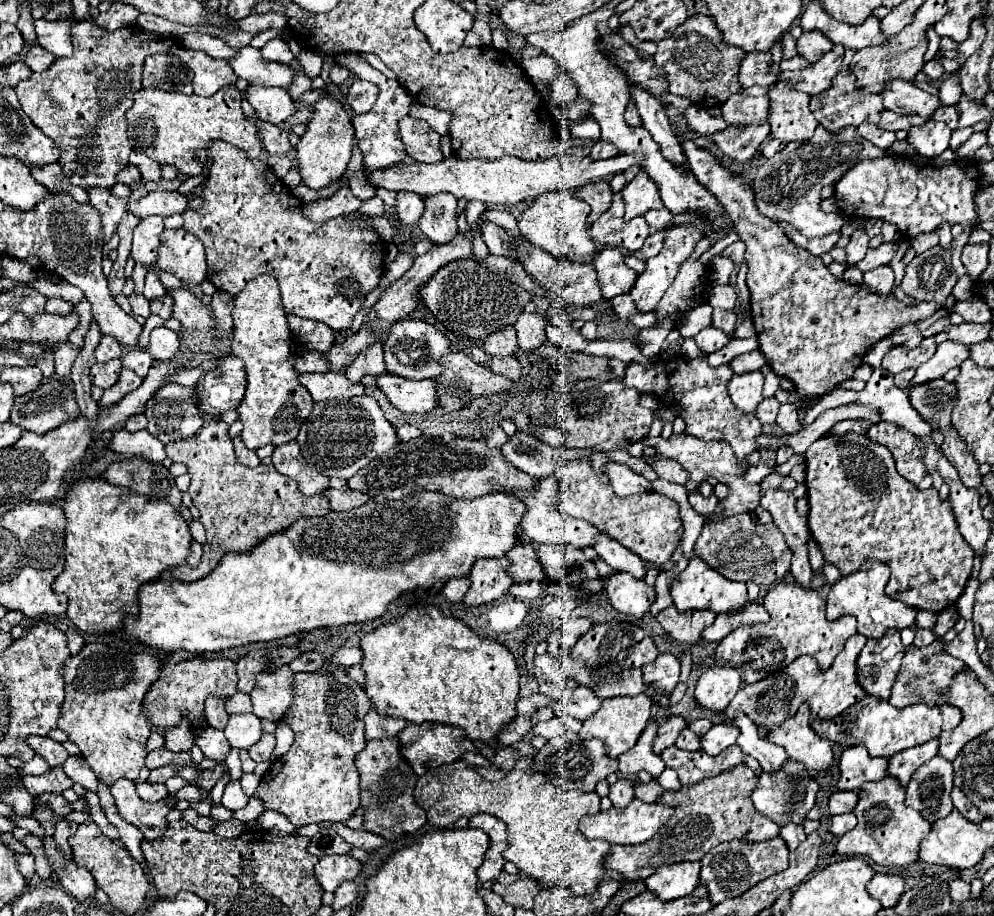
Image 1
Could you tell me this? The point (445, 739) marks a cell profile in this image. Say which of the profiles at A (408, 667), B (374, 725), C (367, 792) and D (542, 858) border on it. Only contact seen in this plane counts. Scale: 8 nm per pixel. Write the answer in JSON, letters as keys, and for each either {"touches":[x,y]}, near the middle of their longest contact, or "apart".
{"A":{"touches":[445,724]},"B":{"touches":[403,728]},"C":{"touches":[404,757]},"D":{"touches":[440,766]}}

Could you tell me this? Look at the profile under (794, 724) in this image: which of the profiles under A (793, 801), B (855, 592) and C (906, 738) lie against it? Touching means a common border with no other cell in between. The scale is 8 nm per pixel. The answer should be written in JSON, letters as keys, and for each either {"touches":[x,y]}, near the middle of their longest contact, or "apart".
{"A":{"touches":[803,764]},"B":"apart","C":{"touches":[827,739]}}

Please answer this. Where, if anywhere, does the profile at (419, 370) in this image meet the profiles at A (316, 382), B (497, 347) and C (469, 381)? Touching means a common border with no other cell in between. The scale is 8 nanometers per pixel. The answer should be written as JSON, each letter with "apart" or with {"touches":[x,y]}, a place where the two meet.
{"A":"apart","B":"apart","C":{"touches":[441,365]}}

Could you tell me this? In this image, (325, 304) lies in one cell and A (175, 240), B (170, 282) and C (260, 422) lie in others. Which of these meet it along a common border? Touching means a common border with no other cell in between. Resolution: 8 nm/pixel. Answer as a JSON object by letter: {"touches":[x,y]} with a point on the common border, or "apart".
{"A":{"touches":[203,248]},"B":"apart","C":{"touches":[277,286]}}

